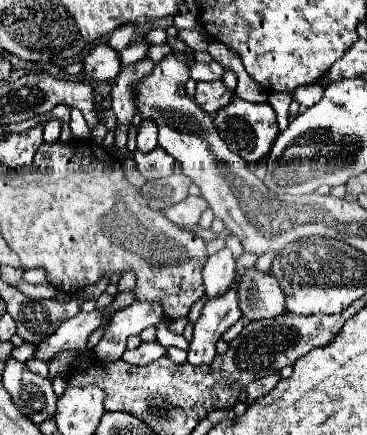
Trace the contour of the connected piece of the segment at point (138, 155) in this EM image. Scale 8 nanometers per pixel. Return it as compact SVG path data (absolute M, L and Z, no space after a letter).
M155 148L151 150L149 154L143 154L143 152L135 152L135 162L137 162L137 168L139 172L147 178L147 180L153 180L153 178L165 178L173 172L173 156L169 156L167 152L163 152L163 148Z

